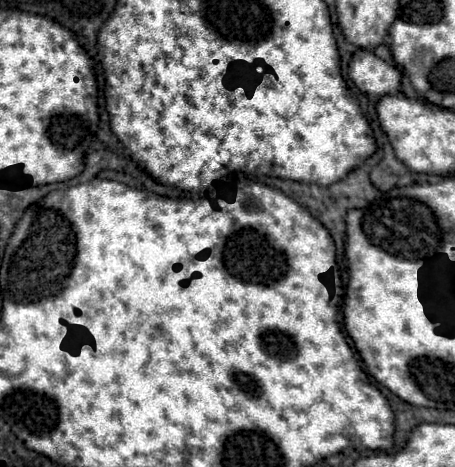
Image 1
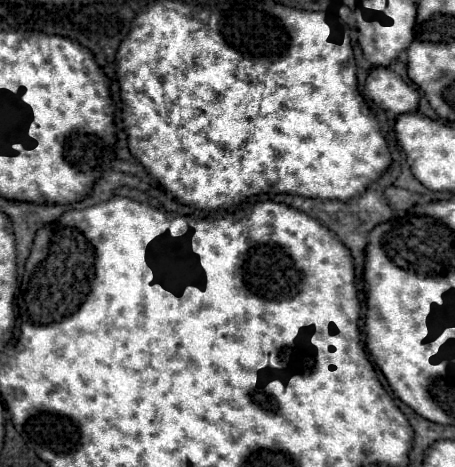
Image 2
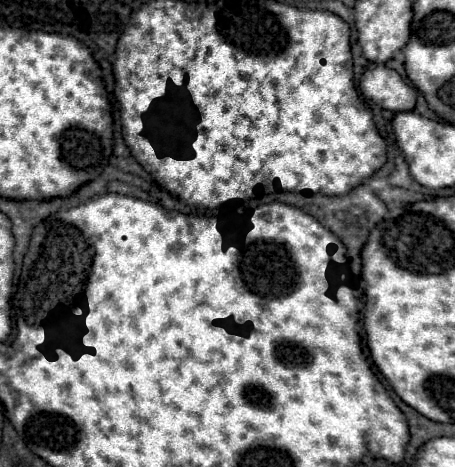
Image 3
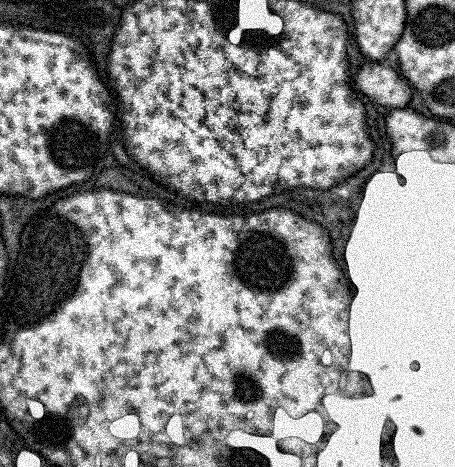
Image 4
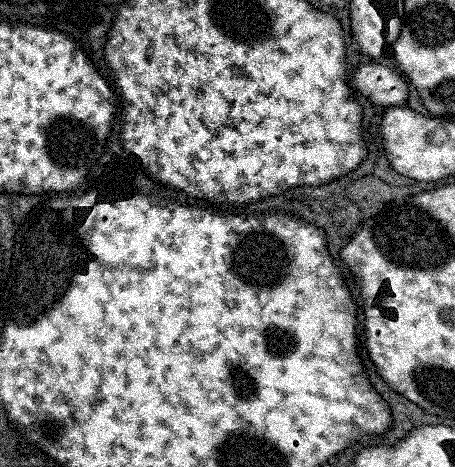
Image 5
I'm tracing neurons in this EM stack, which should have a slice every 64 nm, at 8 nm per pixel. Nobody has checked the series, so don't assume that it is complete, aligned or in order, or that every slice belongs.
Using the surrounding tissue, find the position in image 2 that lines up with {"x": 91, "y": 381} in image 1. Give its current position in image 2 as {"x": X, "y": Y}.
{"x": 114, "y": 403}

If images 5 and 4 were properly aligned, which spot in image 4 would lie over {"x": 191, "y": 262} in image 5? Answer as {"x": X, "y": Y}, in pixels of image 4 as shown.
{"x": 191, "y": 262}

